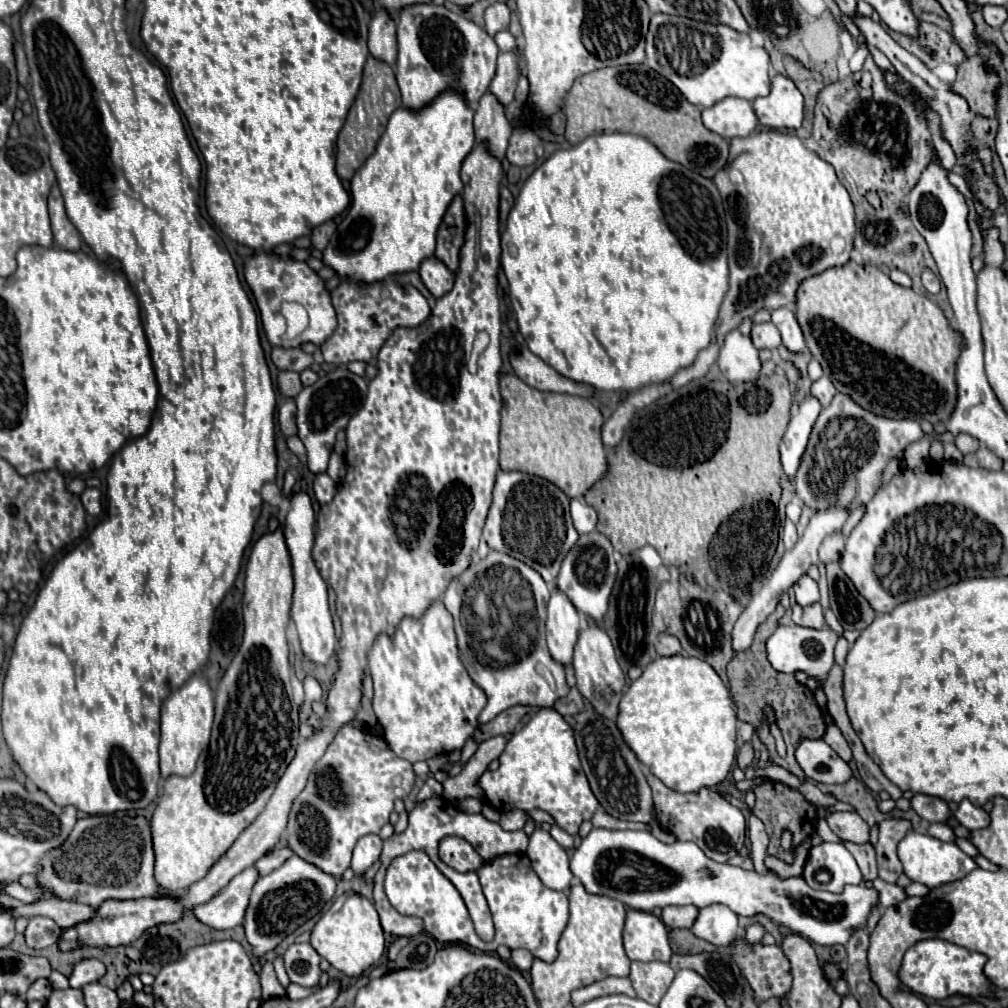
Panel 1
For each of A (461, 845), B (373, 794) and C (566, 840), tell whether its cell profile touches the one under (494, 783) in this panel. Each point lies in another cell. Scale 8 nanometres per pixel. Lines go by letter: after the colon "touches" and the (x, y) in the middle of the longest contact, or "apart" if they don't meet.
A: apart
B: apart
C: touches (563, 829)

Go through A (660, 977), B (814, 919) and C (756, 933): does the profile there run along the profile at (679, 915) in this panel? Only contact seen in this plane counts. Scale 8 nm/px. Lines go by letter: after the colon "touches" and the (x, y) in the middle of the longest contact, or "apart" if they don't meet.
A: apart
B: touches (682, 905)
C: apart

